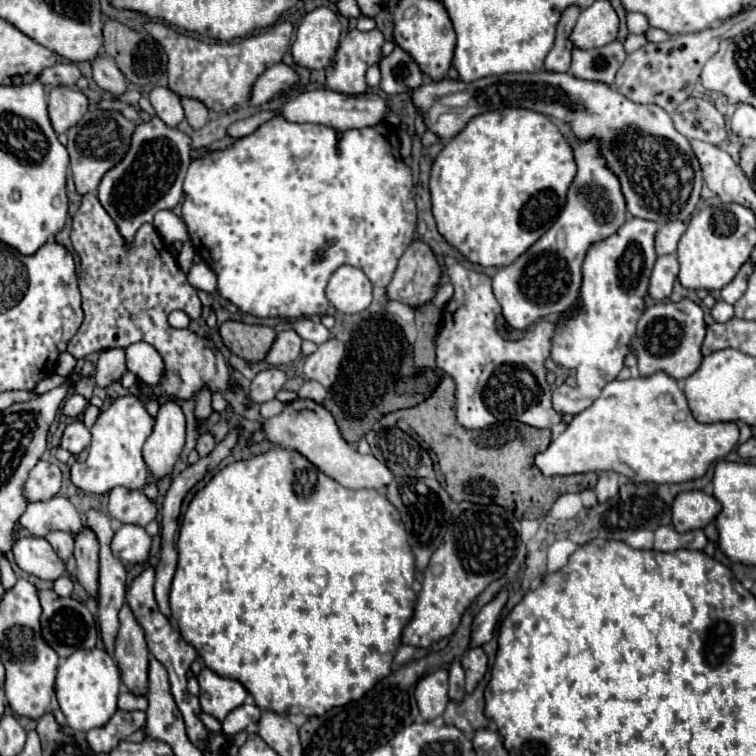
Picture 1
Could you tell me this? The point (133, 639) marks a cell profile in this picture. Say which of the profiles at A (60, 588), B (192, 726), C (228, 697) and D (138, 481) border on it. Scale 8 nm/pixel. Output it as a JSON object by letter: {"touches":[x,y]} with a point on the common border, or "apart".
{"A":"apart","B":{"touches":[139,625]},"C":"apart","D":"apart"}

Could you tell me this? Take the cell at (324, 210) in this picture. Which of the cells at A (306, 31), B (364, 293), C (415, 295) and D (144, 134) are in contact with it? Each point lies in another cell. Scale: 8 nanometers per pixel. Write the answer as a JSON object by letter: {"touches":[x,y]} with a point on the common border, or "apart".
{"A":"apart","B":{"touches":[339,267]},"C":{"touches":[397,264]},"D":{"touches":[183,182]}}

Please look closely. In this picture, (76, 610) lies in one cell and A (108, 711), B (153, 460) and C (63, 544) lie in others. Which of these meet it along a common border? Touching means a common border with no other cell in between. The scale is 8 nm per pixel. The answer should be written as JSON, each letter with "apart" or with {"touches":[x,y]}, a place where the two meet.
{"A":{"touches":[76,651]},"B":"apart","C":"apart"}

